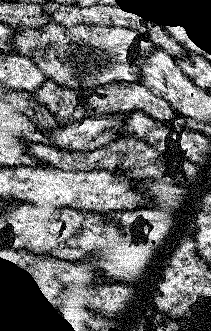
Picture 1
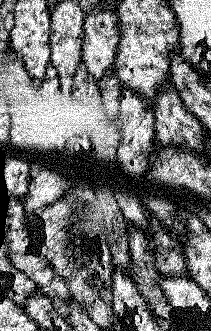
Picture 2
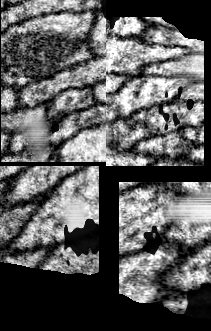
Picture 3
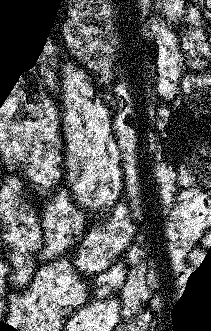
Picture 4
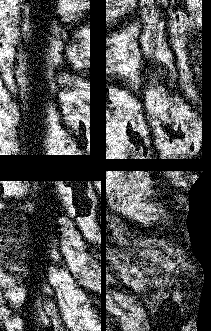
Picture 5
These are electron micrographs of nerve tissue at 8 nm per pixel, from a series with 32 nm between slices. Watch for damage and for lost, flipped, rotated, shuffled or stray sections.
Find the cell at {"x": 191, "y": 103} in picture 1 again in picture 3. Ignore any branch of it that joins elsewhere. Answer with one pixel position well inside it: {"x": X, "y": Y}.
{"x": 105, "y": 35}

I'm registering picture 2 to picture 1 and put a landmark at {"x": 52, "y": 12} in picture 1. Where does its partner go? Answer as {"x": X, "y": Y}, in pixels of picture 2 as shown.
{"x": 68, "y": 308}

